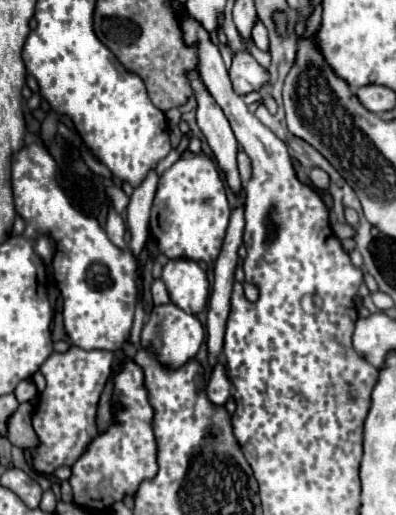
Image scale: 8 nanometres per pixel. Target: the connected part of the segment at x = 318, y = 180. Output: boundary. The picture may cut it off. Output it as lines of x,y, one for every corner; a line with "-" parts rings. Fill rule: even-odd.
318,167
308,169
308,179
312,181
312,187
316,191
328,191
328,187
330,187
330,175

